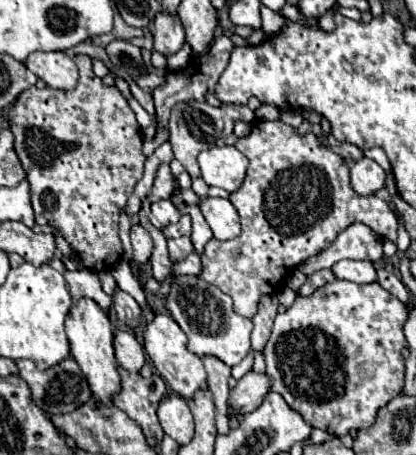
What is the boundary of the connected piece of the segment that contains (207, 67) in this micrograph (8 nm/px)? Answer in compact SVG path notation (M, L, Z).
M221 35L213 41L213 45L209 47L209 51L205 53L203 59L193 59L191 65L183 71L177 71L177 73L167 73L167 83L159 89L153 89L153 99L155 99L155 111L157 111L157 117L159 117L159 133L147 141L143 145L143 155L151 155L161 143L165 143L169 139L169 133L167 133L167 123L169 123L169 111L171 107L177 103L177 101L203 101L205 99L205 93L215 89L215 81L219 81L219 75L223 73L223 69L227 67L227 61L229 61L229 55L233 51L233 43L229 37Z

